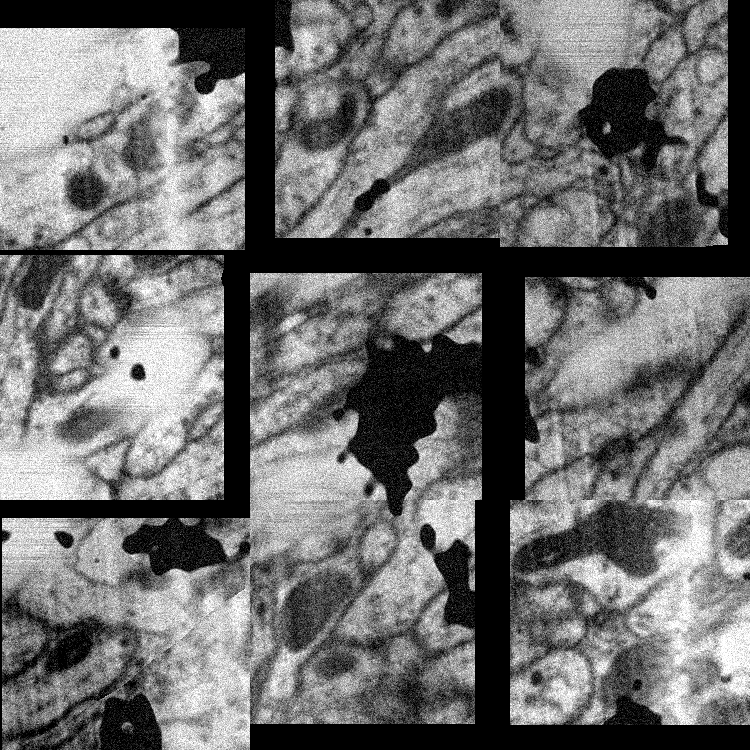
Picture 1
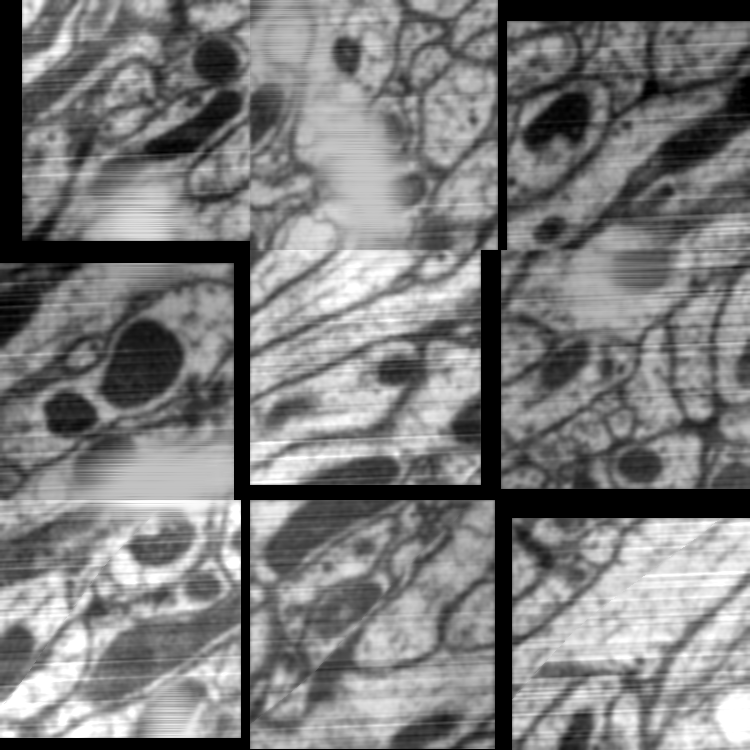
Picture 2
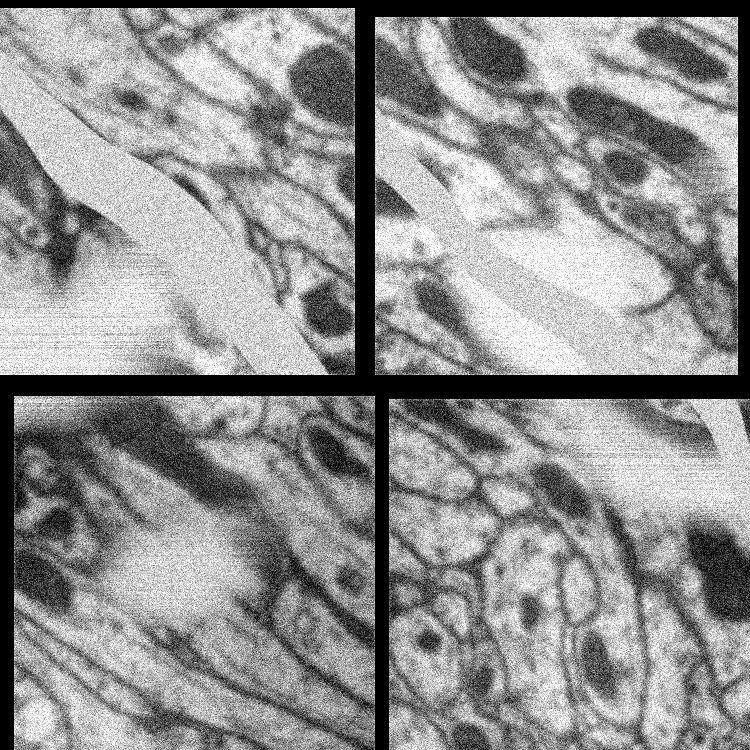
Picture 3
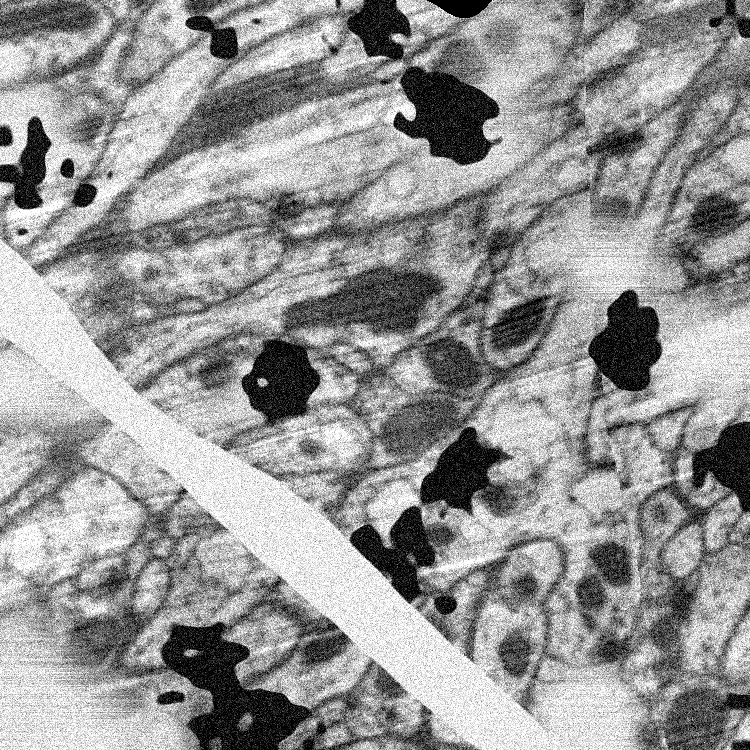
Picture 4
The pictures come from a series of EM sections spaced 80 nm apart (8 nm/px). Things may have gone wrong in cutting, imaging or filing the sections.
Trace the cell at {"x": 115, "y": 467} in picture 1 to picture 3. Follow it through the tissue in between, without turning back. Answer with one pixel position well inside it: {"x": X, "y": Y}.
{"x": 509, "y": 499}

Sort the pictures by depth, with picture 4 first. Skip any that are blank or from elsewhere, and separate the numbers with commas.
4, 1, 2, 3

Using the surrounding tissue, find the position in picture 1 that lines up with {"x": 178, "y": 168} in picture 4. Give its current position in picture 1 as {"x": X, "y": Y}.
{"x": 420, "y": 178}

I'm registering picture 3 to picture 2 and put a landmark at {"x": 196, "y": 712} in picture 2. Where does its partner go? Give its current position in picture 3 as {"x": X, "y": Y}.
{"x": 674, "y": 525}

